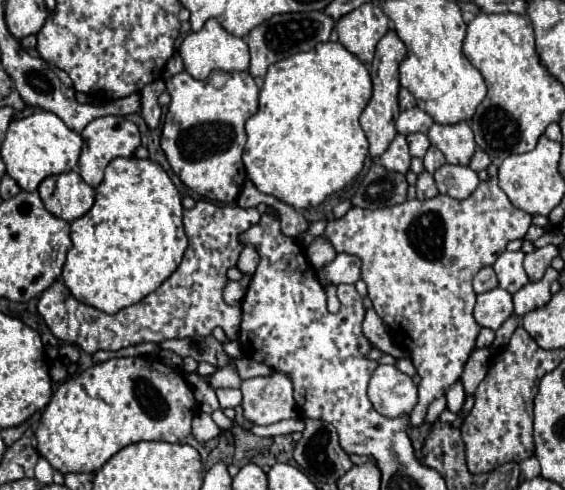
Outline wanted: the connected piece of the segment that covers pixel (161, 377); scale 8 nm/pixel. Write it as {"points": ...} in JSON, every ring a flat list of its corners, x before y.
{"points":[[117,357,97,363,79,377,65,381,53,393,35,431,37,451,53,469,65,473,97,473,117,451,139,441,181,443,191,433,191,421,197,413,197,401,183,373,171,371,161,363,147,363,143,357]]}

